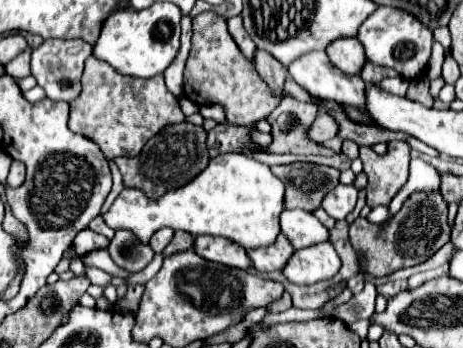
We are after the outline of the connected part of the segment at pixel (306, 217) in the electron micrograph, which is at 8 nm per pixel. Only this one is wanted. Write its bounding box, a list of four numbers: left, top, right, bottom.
[279,209,329,249]

